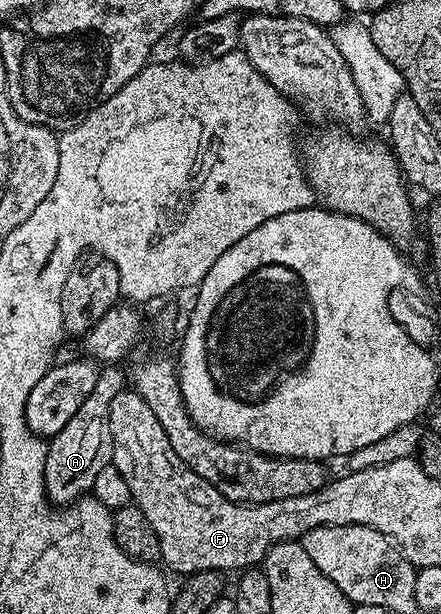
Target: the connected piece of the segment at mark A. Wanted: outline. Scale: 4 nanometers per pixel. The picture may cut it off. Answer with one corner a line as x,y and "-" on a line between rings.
118,368
99,369
96,388
70,418
60,432
51,437
46,449
44,482
47,498
53,505
69,505
87,495
94,487
100,469
111,465
114,456
114,441
110,428
112,400
121,390
127,389
128,378

